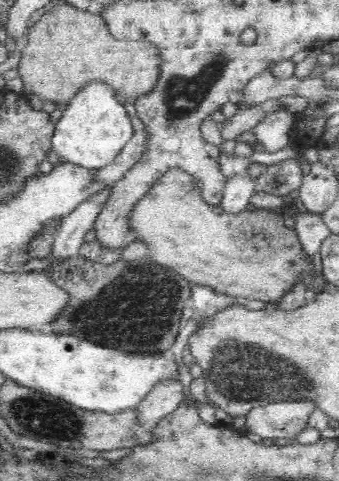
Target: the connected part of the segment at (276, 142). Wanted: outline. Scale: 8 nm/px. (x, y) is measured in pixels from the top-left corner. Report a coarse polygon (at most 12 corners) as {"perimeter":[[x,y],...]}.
{"perimeter":[[283,104],[253,129],[260,148],[287,147],[295,114]]}

